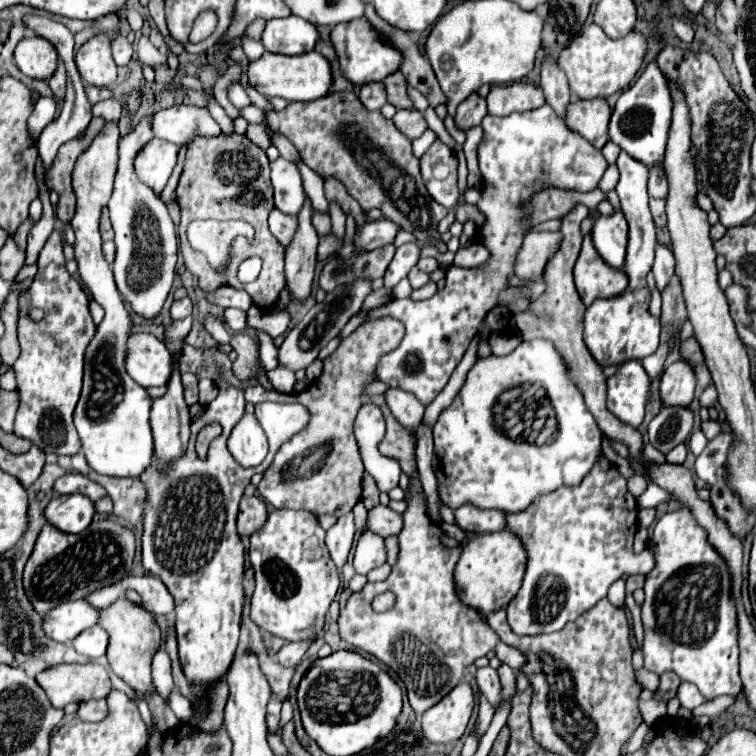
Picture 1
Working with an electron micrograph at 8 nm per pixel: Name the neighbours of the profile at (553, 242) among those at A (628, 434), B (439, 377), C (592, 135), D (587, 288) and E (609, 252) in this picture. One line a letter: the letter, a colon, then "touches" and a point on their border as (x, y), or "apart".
A: touches (553, 253)
B: touches (521, 245)
C: apart
D: apart
E: apart

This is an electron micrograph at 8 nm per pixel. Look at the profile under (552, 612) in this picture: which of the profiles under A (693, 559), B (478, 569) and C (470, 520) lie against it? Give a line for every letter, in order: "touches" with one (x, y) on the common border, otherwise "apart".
A: touches (654, 561)
B: touches (525, 563)
C: touches (505, 519)

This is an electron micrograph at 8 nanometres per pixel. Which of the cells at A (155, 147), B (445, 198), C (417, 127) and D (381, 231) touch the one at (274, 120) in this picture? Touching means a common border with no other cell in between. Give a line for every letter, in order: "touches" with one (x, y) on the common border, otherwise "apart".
A: apart
B: touches (427, 189)
C: touches (400, 130)
D: touches (394, 222)

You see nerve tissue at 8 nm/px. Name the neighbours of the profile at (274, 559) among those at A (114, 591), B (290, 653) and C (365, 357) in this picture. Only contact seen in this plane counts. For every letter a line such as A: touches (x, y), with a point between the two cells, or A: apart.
A: apart
B: touches (302, 640)
C: touches (296, 509)

